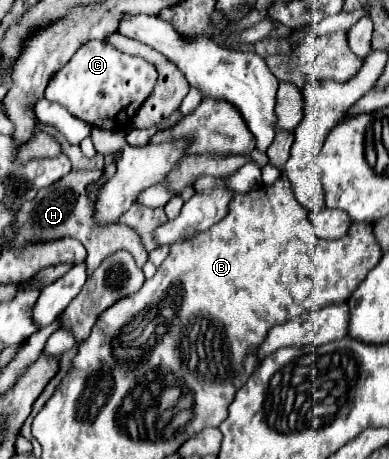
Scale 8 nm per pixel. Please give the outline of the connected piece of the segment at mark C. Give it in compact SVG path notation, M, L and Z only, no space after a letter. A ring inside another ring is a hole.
M108 42L84 44L66 66L62 66L50 80L44 90L44 98L58 102L72 116L84 120L90 126L118 130L126 128L132 122L132 116L152 94L158 72L140 56L130 56L118 52Z

